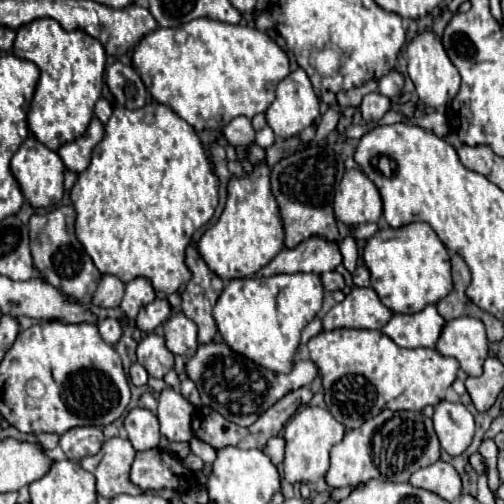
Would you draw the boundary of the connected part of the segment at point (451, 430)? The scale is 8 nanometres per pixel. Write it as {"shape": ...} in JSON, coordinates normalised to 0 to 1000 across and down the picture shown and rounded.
{"shape":[[[877,794],[861,810],[857,837],[877,893],[893,905],[913,905],[933,885],[940,865],[940,825],[913,798],[897,802]]]}

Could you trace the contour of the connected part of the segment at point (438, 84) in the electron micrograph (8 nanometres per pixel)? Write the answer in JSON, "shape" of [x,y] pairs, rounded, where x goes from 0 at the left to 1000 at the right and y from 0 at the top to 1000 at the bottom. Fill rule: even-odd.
{"shape":[[[857,56],[833,60],[806,91],[806,111],[810,111],[810,147],[825,171],[833,198],[841,198],[861,218],[881,218],[889,210],[889,202],[897,202],[897,194],[905,190],[905,179],[913,175],[913,147],[909,147],[905,131],[897,131],[889,107],[885,107],[873,75],[861,67],[861,60]]]}

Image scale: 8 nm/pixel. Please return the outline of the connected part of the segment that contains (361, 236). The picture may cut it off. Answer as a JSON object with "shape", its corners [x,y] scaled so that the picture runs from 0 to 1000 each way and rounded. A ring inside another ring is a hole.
{"shape":[[[710,444],[710,448],[698,448],[694,464],[706,476],[730,476],[746,456],[750,456],[750,444]]]}

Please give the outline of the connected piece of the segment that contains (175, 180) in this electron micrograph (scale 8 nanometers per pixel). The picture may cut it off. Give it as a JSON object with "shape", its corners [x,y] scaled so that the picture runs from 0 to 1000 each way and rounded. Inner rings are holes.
{"shape":[[[310,202],[274,218],[226,214],[206,250],[206,274],[183,302],[179,329],[155,345],[139,377],[151,417],[151,472],[202,544],[234,548],[242,560],[286,548],[306,563],[306,575],[345,583],[377,552],[365,528],[365,496],[381,464],[425,429],[437,393],[433,377],[437,357],[413,294],[345,218]]]}

